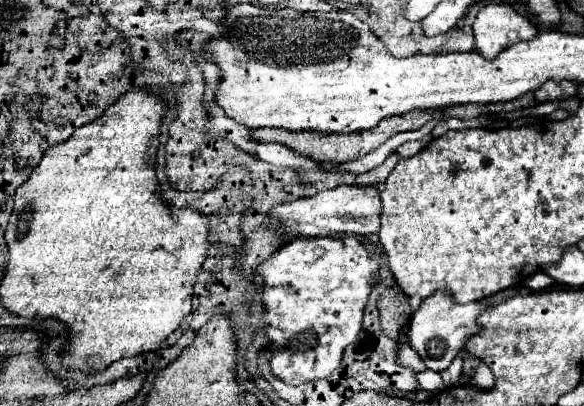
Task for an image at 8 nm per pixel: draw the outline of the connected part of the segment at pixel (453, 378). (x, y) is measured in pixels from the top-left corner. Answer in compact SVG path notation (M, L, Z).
M461 351L453 360L452 364L446 370L444 370L444 372L440 373L446 388L452 388L452 386L459 385L464 355L465 351Z

